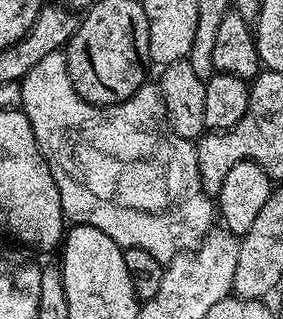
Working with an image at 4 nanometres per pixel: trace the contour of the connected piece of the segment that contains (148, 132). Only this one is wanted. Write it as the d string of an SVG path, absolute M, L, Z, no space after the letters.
M59 50L42 57L42 61L38 61L38 65L34 65L34 69L30 69L30 73L26 73L26 77L20 80L18 90L20 90L21 103L19 106L30 121L30 129L34 129L34 141L38 141L38 149L42 153L46 165L50 165L54 185L58 185L65 220L82 227L102 229L102 233L106 233L106 237L113 239L120 248L137 247L144 249L150 253L150 257L154 257L162 264L167 264L176 256L191 252L199 247L202 240L208 236L208 232L213 230L214 203L202 189L202 181L198 173L198 157L193 140L183 139L172 134L172 126L168 123L164 98L155 82L145 82L144 86L138 89L138 93L134 93L134 97L130 97L126 101L115 103L109 107L99 107L93 103L88 103L82 97L78 97L78 93L74 89L74 81L70 81L67 54L63 50Z

